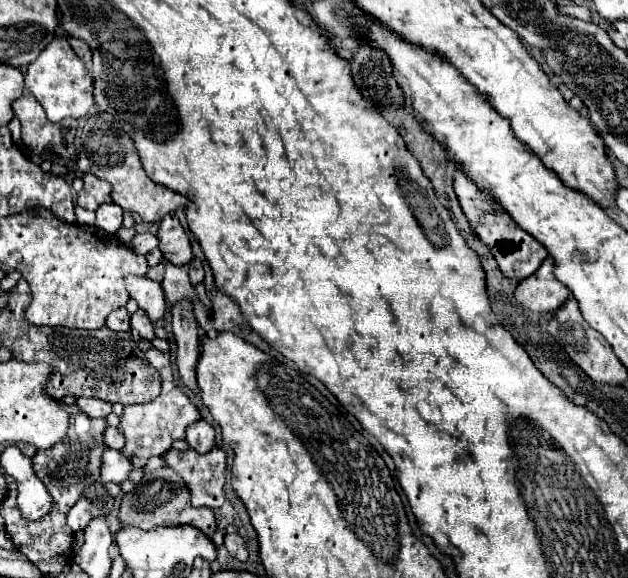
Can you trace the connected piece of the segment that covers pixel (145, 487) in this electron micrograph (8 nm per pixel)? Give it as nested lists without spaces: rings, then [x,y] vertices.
[[[168,467],[146,473],[142,481],[130,493],[124,495],[118,519],[122,525],[134,525],[140,529],[154,529],[158,525],[192,525],[192,527],[202,529],[202,533],[206,533],[208,537],[212,537],[216,531],[216,517],[212,509],[192,507],[190,493],[182,477],[176,475],[176,471]]]

